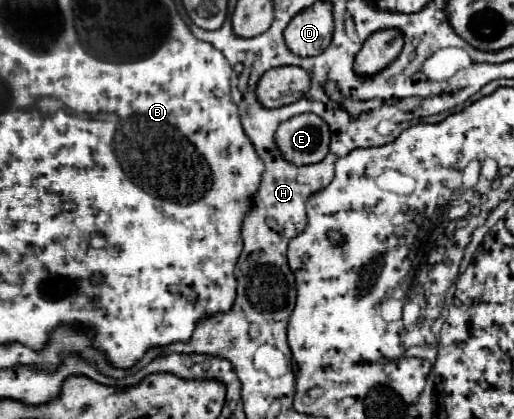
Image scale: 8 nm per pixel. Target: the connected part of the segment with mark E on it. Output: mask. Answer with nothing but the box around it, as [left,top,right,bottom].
[276,113,330,165]

